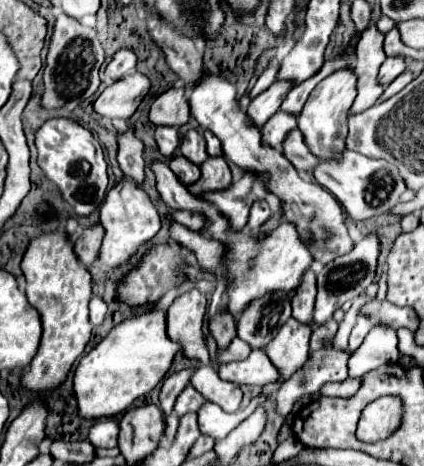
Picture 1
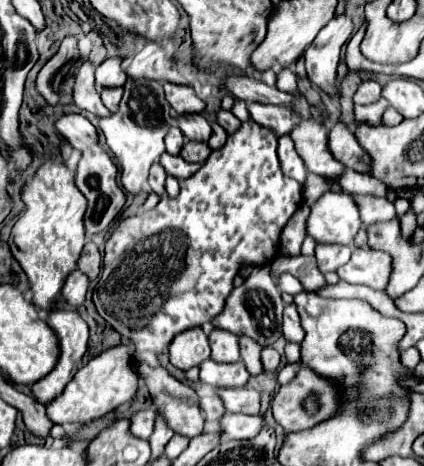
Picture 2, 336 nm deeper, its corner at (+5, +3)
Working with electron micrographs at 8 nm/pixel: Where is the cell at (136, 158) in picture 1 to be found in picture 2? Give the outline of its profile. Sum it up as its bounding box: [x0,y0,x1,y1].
[148,162,166,196]

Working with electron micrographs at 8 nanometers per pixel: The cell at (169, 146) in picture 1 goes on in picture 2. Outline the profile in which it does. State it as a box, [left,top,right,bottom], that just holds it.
[166,126,184,156]

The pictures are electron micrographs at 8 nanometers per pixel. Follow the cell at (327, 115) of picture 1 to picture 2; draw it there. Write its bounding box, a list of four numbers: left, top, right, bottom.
[304,14,354,94]

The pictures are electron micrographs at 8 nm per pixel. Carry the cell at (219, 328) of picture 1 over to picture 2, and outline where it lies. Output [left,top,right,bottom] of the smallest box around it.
[240,336,264,376]

